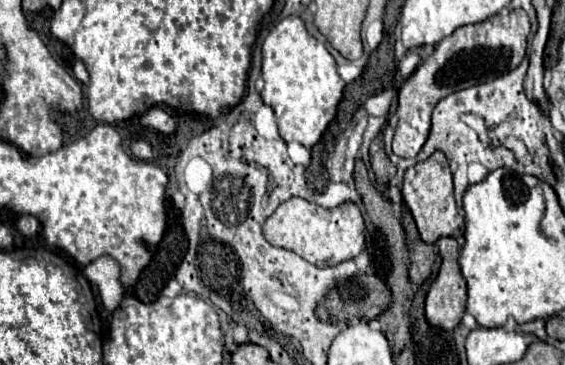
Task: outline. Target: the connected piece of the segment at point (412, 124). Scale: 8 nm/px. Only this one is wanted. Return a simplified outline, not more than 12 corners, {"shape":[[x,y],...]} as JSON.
{"shape":[[521,21],[443,39],[399,91],[393,153],[415,157],[447,95],[519,67]]}

